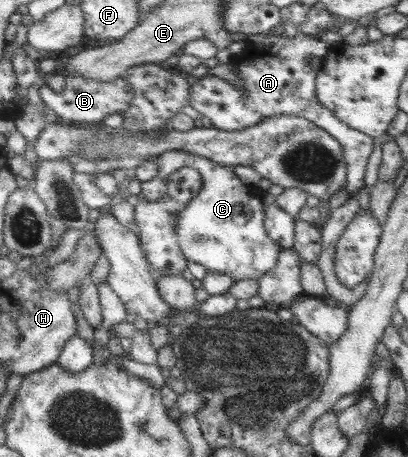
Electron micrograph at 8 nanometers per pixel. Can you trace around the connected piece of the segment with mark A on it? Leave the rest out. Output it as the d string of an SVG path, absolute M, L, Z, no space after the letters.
M272 31L262 33L264 39L260 43L252 43L246 38L242 52L231 55L230 64L237 70L241 84L230 84L212 75L190 79L187 104L206 116L218 130L242 130L274 115L294 115L309 120L333 136L342 147L346 167L344 189L348 194L356 194L363 186L364 166L372 152L372 139L348 128L318 103L314 95L316 72L304 61L309 56L321 60L329 49L328 44L322 38L304 36L300 32L286 40L282 34L274 37Z

